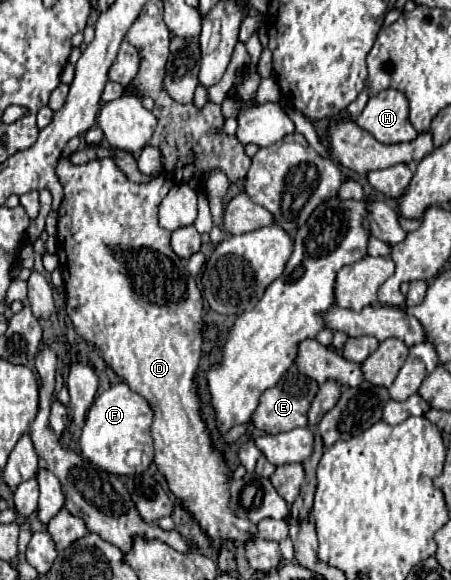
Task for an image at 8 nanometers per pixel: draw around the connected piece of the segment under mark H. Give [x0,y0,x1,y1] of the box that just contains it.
[356,89,418,143]

